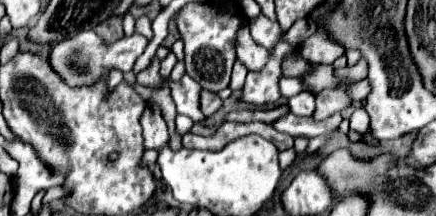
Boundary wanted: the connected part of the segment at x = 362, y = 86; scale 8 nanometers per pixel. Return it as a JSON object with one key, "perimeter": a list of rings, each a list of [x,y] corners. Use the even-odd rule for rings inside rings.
{"perimeter":[[[366,79],[364,81],[358,81],[358,83],[354,83],[354,85],[348,87],[348,93],[350,93],[350,97],[354,101],[364,101],[366,95],[370,93],[370,83]]]}

